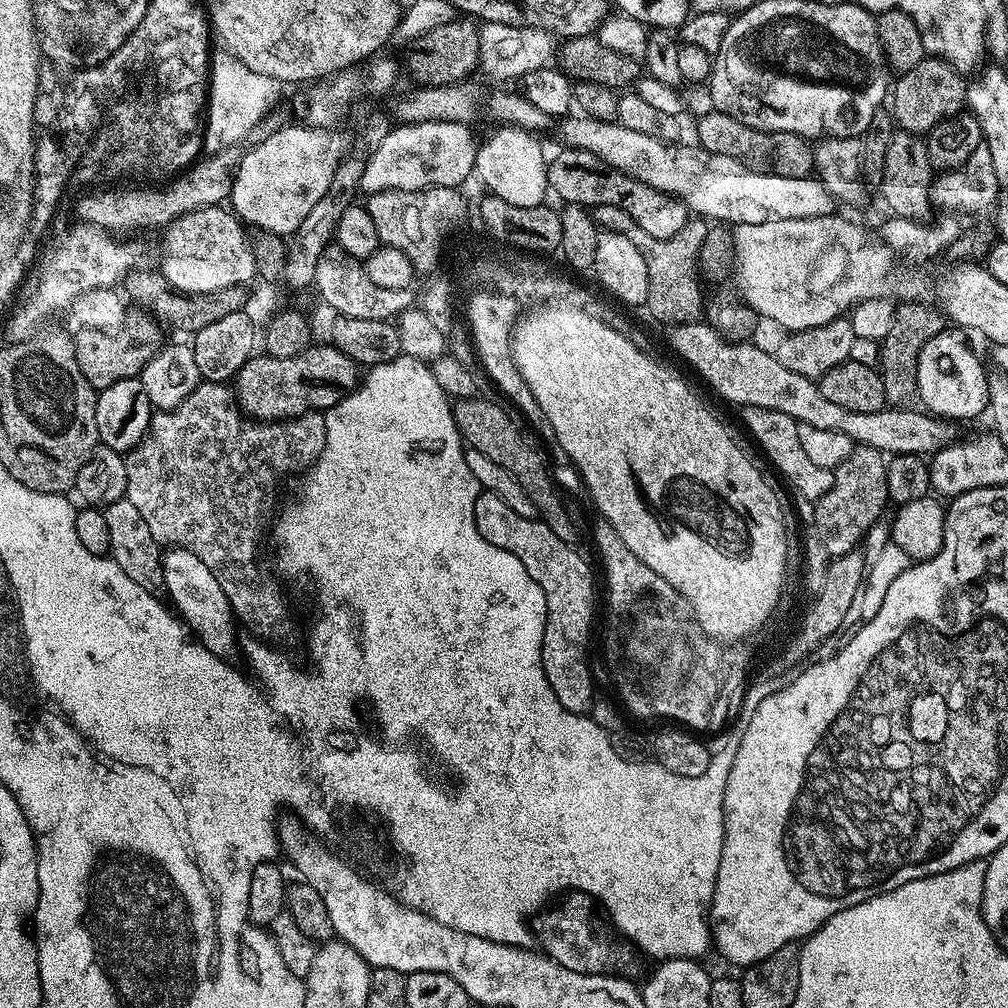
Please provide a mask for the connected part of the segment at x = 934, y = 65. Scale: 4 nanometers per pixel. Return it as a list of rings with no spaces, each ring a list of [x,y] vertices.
[[[926,58],[922,62],[918,62],[918,66],[914,66],[914,70],[906,70],[895,77],[890,88],[890,105],[892,104],[890,112],[895,123],[903,131],[927,134],[932,131],[934,126],[938,126],[938,122],[951,116],[959,116],[961,112],[965,111],[967,98],[968,84],[957,69],[943,58]]]

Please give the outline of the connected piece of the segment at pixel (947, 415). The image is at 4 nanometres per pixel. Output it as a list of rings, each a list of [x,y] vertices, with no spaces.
[[[946,327],[926,342],[918,358],[916,391],[925,404],[921,405],[931,415],[953,422],[983,417],[988,407],[988,372],[963,335],[967,336],[955,327]]]

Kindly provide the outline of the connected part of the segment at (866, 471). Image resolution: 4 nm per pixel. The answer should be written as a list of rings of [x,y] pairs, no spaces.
[[[865,444],[853,447],[851,454],[842,461],[832,473],[832,485],[826,494],[814,504],[814,519],[816,518],[815,531],[823,537],[826,552],[829,557],[844,556],[848,552],[855,552],[861,547],[860,539],[875,526],[884,512],[884,507],[889,507],[888,487],[886,486],[886,474],[888,473],[888,460],[885,453],[877,448],[871,448]]]

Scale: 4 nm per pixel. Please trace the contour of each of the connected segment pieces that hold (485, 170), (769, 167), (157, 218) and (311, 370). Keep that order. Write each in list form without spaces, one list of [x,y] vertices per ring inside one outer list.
[[[500,126],[497,129],[497,132],[490,133],[485,140],[483,137],[476,149],[475,175],[480,175],[481,182],[488,187],[487,191],[491,195],[506,202],[514,202],[514,206],[538,206],[545,203],[550,192],[549,161],[546,156],[544,160],[544,148],[536,141],[539,139],[525,128]]]
[[[708,110],[697,122],[696,136],[700,139],[697,140],[699,147],[705,148],[707,152],[726,154],[742,162],[747,168],[755,168],[757,172],[807,177],[811,177],[814,172],[814,148],[803,136],[795,136],[789,132],[763,132],[738,122],[738,118],[730,118],[730,114],[715,110]]]
[[[239,147],[228,148],[225,152],[214,152],[197,159],[191,168],[185,168],[173,179],[173,184],[161,187],[129,187],[127,190],[96,190],[93,196],[84,196],[76,204],[76,212],[85,224],[102,228],[113,234],[136,232],[139,228],[163,230],[179,216],[190,214],[199,208],[220,206],[229,199],[232,178],[242,155]]]
[[[316,342],[302,354],[294,354],[294,358],[253,354],[234,378],[234,395],[241,412],[253,421],[292,420],[308,412],[327,412],[337,402],[346,399],[361,379],[361,365],[330,342]]]

